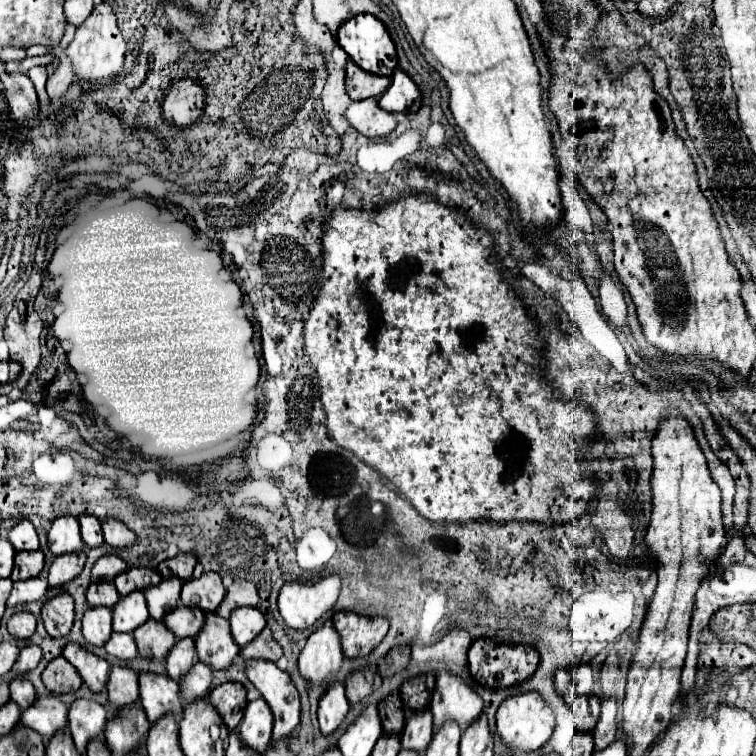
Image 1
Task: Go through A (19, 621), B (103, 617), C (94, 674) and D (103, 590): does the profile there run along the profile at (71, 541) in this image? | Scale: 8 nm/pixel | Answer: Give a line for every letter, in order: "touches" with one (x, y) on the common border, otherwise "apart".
A: apart
B: apart
C: apart
D: apart

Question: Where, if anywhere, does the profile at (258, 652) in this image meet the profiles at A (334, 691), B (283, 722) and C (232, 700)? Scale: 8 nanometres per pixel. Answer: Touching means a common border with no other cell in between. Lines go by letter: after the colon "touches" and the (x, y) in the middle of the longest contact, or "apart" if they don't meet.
A: apart
B: touches (261, 659)
C: apart

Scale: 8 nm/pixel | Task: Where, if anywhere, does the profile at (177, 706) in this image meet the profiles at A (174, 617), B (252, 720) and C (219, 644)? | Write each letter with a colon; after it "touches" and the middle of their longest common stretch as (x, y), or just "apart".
A: apart
B: apart
C: apart

